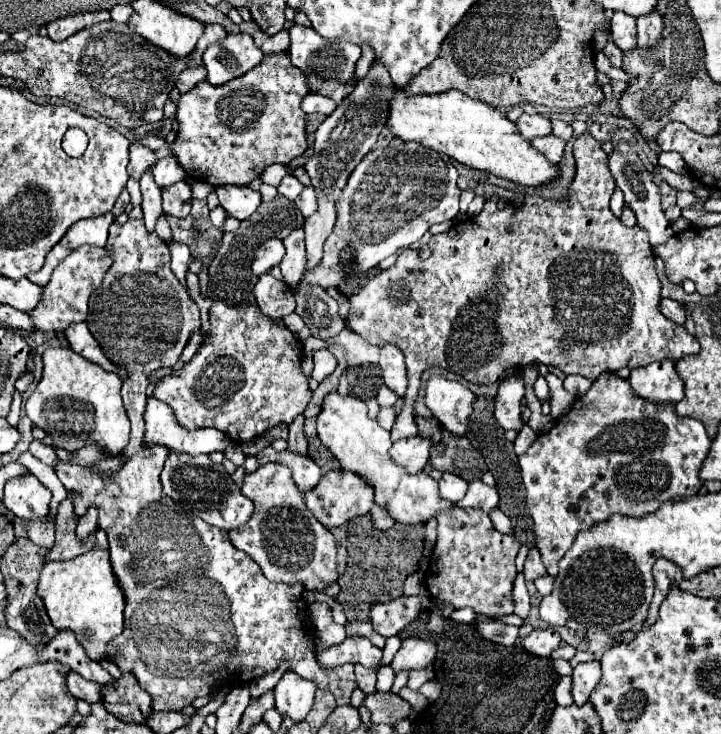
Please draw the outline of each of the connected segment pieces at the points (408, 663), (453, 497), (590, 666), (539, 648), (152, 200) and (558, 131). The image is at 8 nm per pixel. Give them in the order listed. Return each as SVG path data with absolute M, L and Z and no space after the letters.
M408 637L402 641L398 653L394 655L390 667L394 671L400 669L424 669L426 665L430 665L436 659L436 645L432 641L426 639L416 639L416 637Z
M448 471L442 473L438 485L440 485L440 495L444 499L448 499L448 501L454 501L454 503L458 503L464 497L466 487L468 487L468 483L464 479L460 479L460 477L456 477L456 475L448 473Z
M586 661L586 663L580 663L574 673L572 673L572 679L574 679L574 687L572 687L572 697L576 701L576 705L588 701L592 689L598 685L600 681L600 663L598 661Z
M534 629L526 639L522 639L522 645L528 653L538 657L550 657L554 649L560 647L560 633L554 629Z
M148 169L140 177L140 189L142 189L142 211L144 211L146 229L154 231L154 223L162 215L162 199L160 199L160 187L154 181L152 169Z
M552 119L552 135L568 141L572 137L572 127L560 119Z

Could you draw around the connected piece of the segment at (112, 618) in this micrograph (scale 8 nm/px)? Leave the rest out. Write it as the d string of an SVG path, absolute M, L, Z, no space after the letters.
M94 547L70 561L48 563L40 573L38 593L44 599L54 627L72 629L94 661L100 661L106 655L106 645L124 629L126 595L114 575L108 547Z

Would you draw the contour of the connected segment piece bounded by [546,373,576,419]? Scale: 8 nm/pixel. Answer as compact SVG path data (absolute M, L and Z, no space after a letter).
M548 373L546 379L548 379L548 385L550 385L550 395L552 395L550 397L550 409L552 409L550 415L552 415L552 419L558 419L560 415L564 415L564 413L570 411L572 403L576 401L576 397L570 395L568 391L564 391L562 379L556 377L554 373Z

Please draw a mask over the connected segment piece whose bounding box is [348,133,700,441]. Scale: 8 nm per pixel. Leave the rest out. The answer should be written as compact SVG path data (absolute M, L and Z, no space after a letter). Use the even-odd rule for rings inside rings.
M588 133L580 135L574 141L574 151L572 153L574 153L574 161L576 161L576 173L574 173L574 179L572 179L572 183L568 187L568 199L544 199L540 195L526 195L526 201L522 205L506 203L500 209L498 207L500 197L498 195L488 195L482 211L476 217L468 217L468 219L456 223L450 231L430 237L428 247L430 247L432 253L430 253L428 259L420 259L420 251L418 249L404 249L400 253L400 257L398 257L398 261L390 269L380 271L380 273L372 275L372 277L366 277L366 275L350 277L350 279L358 279L360 287L350 297L348 327L352 327L354 333L362 335L372 345L396 343L402 349L404 357L406 357L408 381L410 383L408 383L408 391L406 391L404 409L396 417L394 427L390 431L392 433L392 441L398 441L398 439L404 439L404 437L416 437L418 435L416 423L414 423L412 403L416 399L418 379L420 379L420 373L424 371L424 367L440 365L442 369L448 369L452 373L462 375L466 381L472 381L472 383L494 383L494 381L500 379L500 375L504 371L520 369L526 363L534 363L536 361L536 363L544 363L544 365L556 365L566 375L578 373L578 375L584 375L588 379L596 379L596 375L600 375L600 373L604 373L608 369L622 369L622 367L636 369L636 367L644 367L644 365L650 365L650 363L666 359L666 357L678 361L684 355L696 353L700 349L698 341L682 325L666 319L660 313L660 309L658 309L658 305L660 305L660 281L658 281L658 275L656 275L656 263L654 263L652 249L648 247L648 235L644 235L644 231L640 231L640 227L626 227L626 225L622 225L622 221L610 211L608 203L610 203L612 191L614 191L614 179L612 179L612 173L608 169L608 155L600 149L600 143L592 135L588 135ZM480 301L490 303L494 307L494 317L492 317L490 325L478 325L482 321L482 315L476 309L476 305ZM560 339L568 341L568 355L562 355Z

